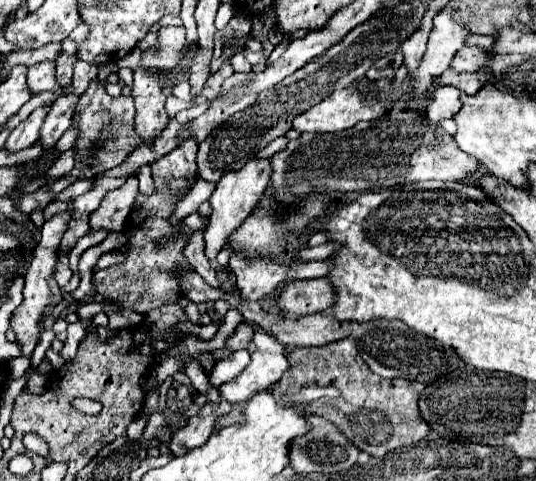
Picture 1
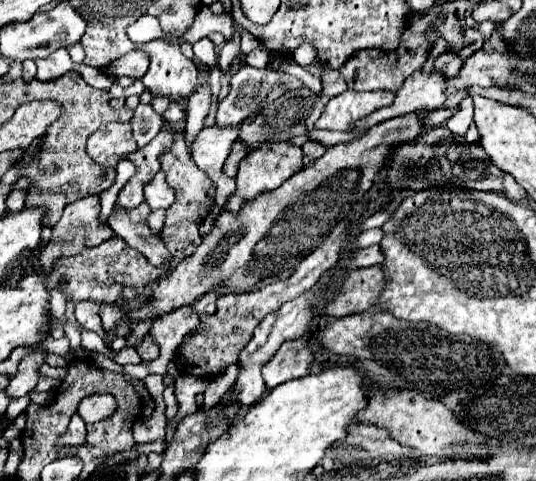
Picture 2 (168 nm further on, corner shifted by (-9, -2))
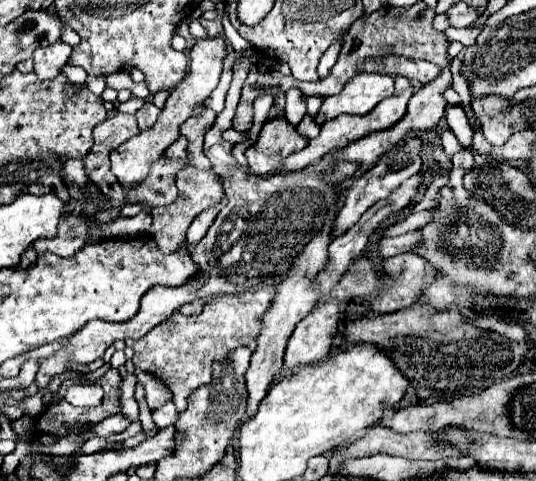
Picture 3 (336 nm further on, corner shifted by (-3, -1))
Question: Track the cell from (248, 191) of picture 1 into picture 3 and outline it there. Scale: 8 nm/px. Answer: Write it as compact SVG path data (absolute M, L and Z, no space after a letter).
M281 116L265 122L257 144L253 144L245 152L245 156L249 160L249 168L253 170L253 174L265 176L281 166L281 158L289 156L291 152L303 150L307 144L309 138L299 134L297 128Z

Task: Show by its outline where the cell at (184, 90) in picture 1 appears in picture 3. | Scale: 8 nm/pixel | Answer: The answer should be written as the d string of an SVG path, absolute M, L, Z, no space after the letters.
M131 96L127 102L121 102L121 104L117 106L117 110L119 110L119 112L127 112L127 114L135 114L141 106L143 106L143 100Z

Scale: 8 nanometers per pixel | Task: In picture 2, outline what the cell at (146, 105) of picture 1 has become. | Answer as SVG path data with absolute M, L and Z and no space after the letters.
M171 131L171 135L175 135L175 147L171 147L171 151L163 151L163 155L159 155L161 161L161 169L165 171L165 179L169 183L169 187L175 189L175 203L167 209L167 219L165 219L165 227L161 231L167 249L171 251L171 255L181 261L193 255L193 251L199 247L201 243L201 235L199 235L199 225L201 221L209 215L211 211L211 203L215 201L215 183L203 173L199 171L199 167L195 167L195 161L191 159L185 141L183 141L183 133L181 131Z

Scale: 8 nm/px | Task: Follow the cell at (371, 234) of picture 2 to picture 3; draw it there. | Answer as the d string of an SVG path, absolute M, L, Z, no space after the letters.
M413 212L403 222L387 228L383 232L383 236L399 236L399 234L405 234L405 232L411 232L411 230L419 230L429 222L431 222L431 212Z

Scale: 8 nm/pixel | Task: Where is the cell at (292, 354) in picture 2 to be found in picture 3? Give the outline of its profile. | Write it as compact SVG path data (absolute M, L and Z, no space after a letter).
M317 304L309 312L309 316L297 324L293 336L289 338L285 366L305 366L327 358L333 344L333 336L337 336L339 332L339 320L341 312L337 304Z

